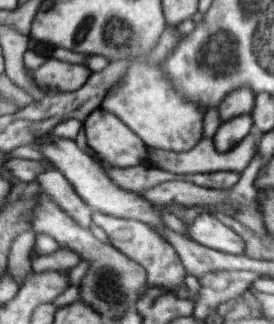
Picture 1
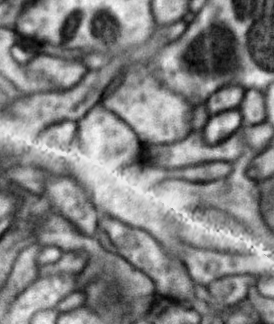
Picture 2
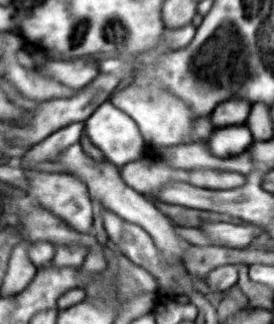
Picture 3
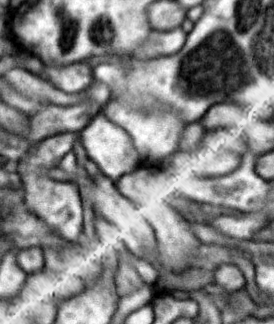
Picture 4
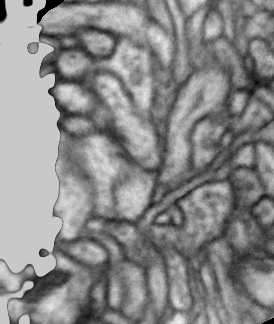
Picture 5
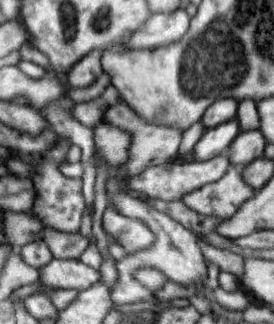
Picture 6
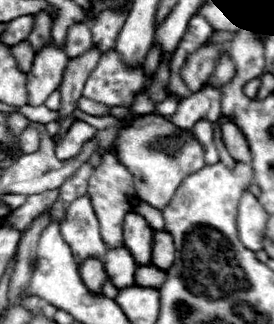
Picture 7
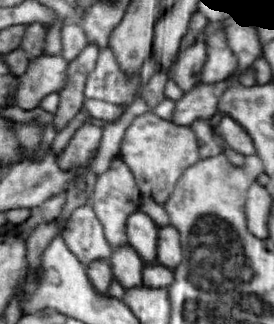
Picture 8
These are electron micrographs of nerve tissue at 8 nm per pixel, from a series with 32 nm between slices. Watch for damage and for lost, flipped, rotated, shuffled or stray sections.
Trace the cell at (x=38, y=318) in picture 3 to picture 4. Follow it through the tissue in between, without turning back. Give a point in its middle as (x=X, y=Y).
(x=45, y=313)

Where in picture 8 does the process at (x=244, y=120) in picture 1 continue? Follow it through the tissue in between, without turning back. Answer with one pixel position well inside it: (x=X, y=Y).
(x=141, y=233)

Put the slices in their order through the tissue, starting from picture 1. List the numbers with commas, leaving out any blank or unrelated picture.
1, 2, 3, 4, 5, 6, 7, 8

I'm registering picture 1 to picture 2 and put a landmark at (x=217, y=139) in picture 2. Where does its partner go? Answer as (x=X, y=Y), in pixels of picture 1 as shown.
(x=224, y=149)

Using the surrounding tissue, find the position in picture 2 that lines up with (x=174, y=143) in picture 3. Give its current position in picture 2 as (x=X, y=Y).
(x=169, y=140)

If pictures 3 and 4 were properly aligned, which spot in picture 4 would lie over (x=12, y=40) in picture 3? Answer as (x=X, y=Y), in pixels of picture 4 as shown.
(x=7, y=46)

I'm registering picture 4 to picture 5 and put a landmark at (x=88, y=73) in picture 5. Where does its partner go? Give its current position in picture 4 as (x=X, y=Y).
(x=241, y=146)

